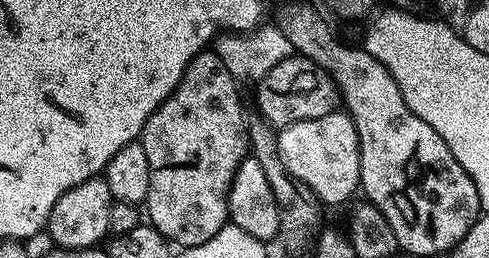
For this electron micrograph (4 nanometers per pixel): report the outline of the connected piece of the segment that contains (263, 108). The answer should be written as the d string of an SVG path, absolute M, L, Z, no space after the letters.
M292 56L281 60L275 68L270 68L262 79L254 83L255 106L260 110L262 121L275 128L282 128L289 124L297 124L301 120L317 120L321 116L332 113L340 101L339 92L335 82L322 70L316 62L302 56Z

